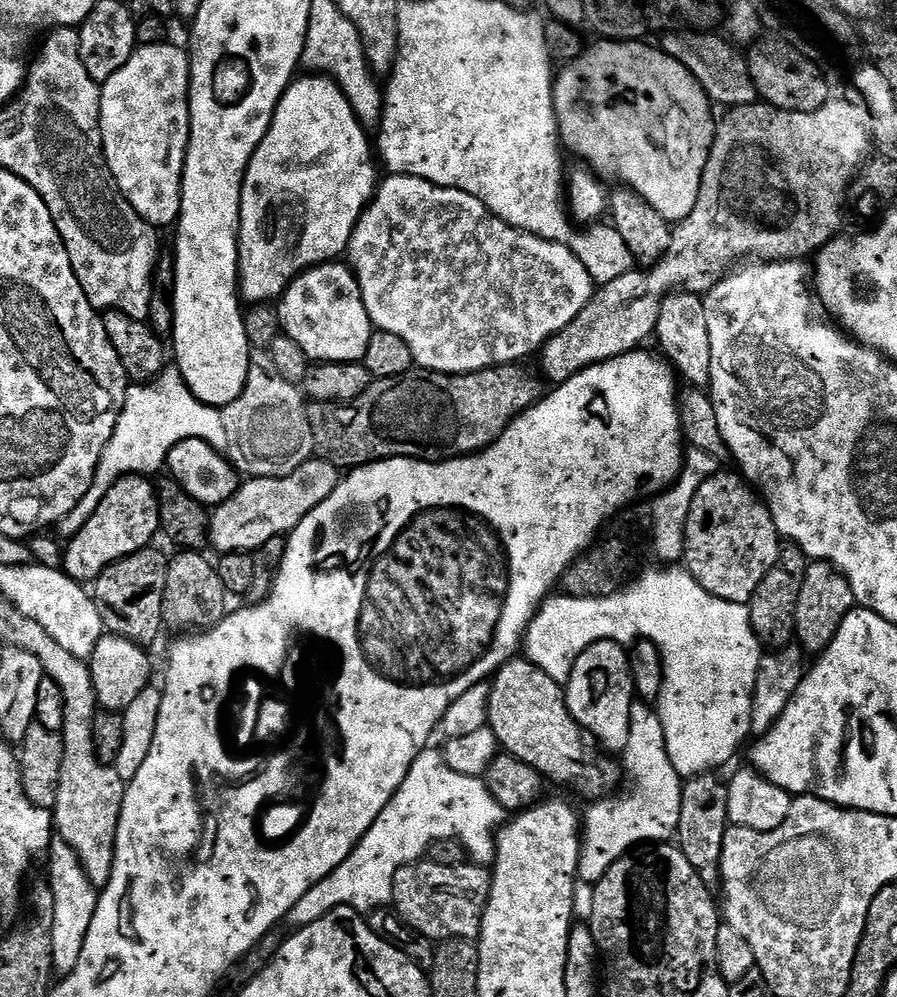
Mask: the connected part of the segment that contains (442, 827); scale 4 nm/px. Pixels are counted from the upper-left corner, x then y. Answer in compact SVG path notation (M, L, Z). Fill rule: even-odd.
M429 746L418 754L414 766L410 766L410 774L406 774L402 786L390 798L386 810L378 814L374 826L366 830L350 858L332 876L322 878L318 886L306 890L294 902L294 910L286 917L293 929L318 922L318 918L335 908L355 908L361 914L387 909L392 904L394 874L402 866L423 861L424 851L432 840L457 840L468 851L467 859L471 863L488 866L495 861L496 833L506 820L503 806L490 794L481 777L450 770L444 764L443 755L434 748Z

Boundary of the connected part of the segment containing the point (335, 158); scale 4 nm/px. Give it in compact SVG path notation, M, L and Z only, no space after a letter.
M304 74L308 76L301 75L299 78L293 79L292 83L288 85L288 89L284 91L282 94L282 98L278 102L278 106L274 110L274 114L272 115L272 121L270 122L270 126L268 127L268 132L262 138L262 142L259 146L254 150L254 154L250 158L250 162L248 163L248 168L244 172L244 180L240 184L240 270L238 273L238 291L240 294L241 301L245 305L255 306L257 304L268 304L269 302L275 301L279 298L284 292L285 288L288 287L289 283L296 279L297 276L301 276L303 272L307 272L310 268L317 268L319 264L330 264L336 261L339 261L341 257L345 255L348 251L348 242L352 237L352 231L354 230L354 226L360 220L360 215L364 213L365 208L368 207L368 204L372 200L373 196L376 194L376 190L378 187L378 175L376 176L376 168L378 169L377 161L374 159L374 148L370 143L369 133L366 131L363 124L361 124L360 120L357 119L354 114L352 107L348 102L348 97L346 97L341 90L340 86L331 79L328 79L326 76L320 74Z

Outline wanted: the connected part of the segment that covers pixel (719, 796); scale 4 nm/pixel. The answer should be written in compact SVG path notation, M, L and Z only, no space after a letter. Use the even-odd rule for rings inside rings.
M716 774L693 776L684 784L682 810L680 811L680 821L675 835L682 854L686 854L686 862L690 862L690 866L694 866L694 870L702 878L702 882L709 886L715 885L720 880L722 842L726 838L726 830L730 826L728 818L728 786L723 779L720 781L718 777L719 775Z

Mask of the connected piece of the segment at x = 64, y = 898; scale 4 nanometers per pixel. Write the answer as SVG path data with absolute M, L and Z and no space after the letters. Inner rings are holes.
M56 838L52 841L50 857L52 861L48 864L47 883L54 894L54 918L52 919L52 967L57 973L67 974L78 966L78 958L82 954L82 946L86 946L86 934L90 930L90 922L94 918L98 890L88 881L88 875L82 870L79 860L70 854L70 849L64 840Z

